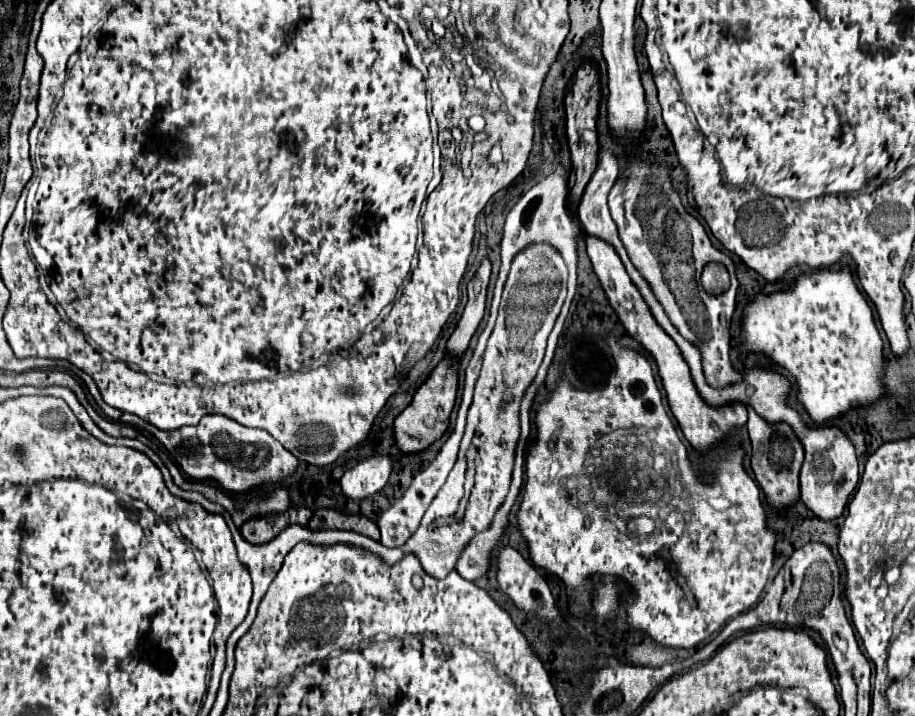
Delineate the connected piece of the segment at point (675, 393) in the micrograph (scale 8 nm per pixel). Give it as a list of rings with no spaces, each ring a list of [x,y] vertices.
[[[584,236],[584,240],[586,240],[586,246],[588,246],[588,256],[592,260],[594,272],[598,276],[602,288],[606,290],[610,306],[616,310],[616,314],[622,320],[626,332],[634,340],[638,340],[654,356],[656,364],[658,364],[658,374],[662,378],[662,384],[664,384],[664,390],[666,390],[666,396],[668,396],[670,410],[676,416],[686,440],[696,450],[706,450],[710,446],[714,446],[716,442],[720,442],[734,428],[744,426],[746,424],[746,406],[742,402],[736,400],[734,404],[724,404],[722,408],[712,408],[710,404],[706,404],[706,400],[702,400],[702,396],[698,396],[698,390],[694,386],[690,368],[688,368],[686,360],[682,358],[682,352],[678,350],[676,342],[654,320],[648,304],[642,300],[642,294],[638,294],[638,288],[634,288],[634,282],[630,280],[622,260],[618,260],[618,254],[614,252],[614,246],[606,244],[606,240],[598,240],[594,236]]]

